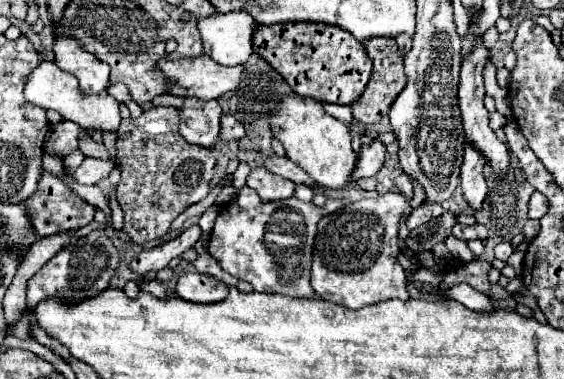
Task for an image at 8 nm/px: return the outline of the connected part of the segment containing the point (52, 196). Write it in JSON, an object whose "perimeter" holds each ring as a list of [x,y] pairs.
{"perimeter":[[[43,171],[41,179],[39,179],[39,187],[37,187],[35,195],[31,195],[27,199],[27,207],[31,211],[33,229],[41,237],[53,235],[57,231],[71,231],[71,229],[77,229],[77,227],[85,227],[87,223],[93,221],[93,213],[95,213],[95,207],[93,205],[89,205],[87,201],[83,201],[59,177],[51,175],[47,171]]]}

